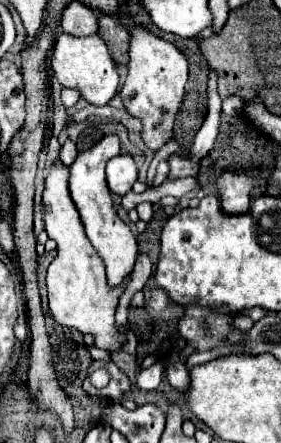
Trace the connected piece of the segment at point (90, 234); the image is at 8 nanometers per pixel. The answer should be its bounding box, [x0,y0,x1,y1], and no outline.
[69,135,137,275]

